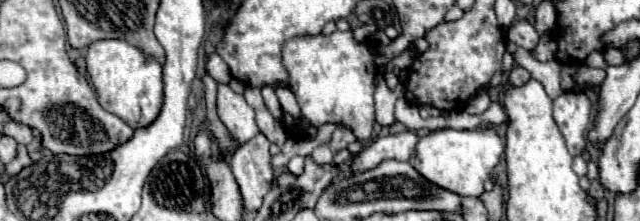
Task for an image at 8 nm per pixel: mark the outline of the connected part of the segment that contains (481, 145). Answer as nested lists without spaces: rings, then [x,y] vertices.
[[[441,129],[441,131],[427,131],[421,135],[413,157],[409,163],[433,185],[453,191],[457,195],[479,197],[483,193],[485,179],[493,173],[499,157],[503,153],[503,141],[499,139],[497,131],[455,131],[455,129]]]

